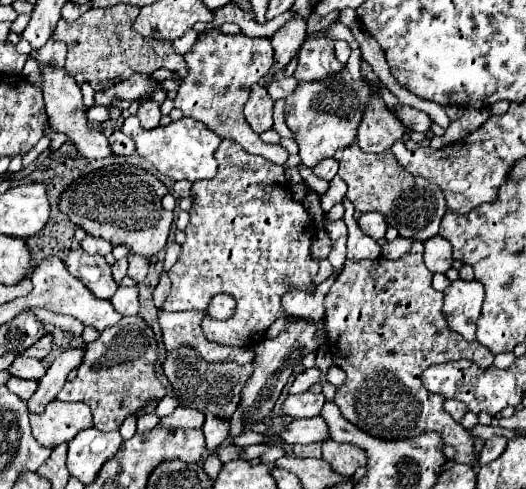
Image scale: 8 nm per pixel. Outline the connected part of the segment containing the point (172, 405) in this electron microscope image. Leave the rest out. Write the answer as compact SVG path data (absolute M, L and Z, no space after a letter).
M165 396L162 400L159 401L155 413L160 417L169 416L179 405L179 401L177 398L172 396Z

